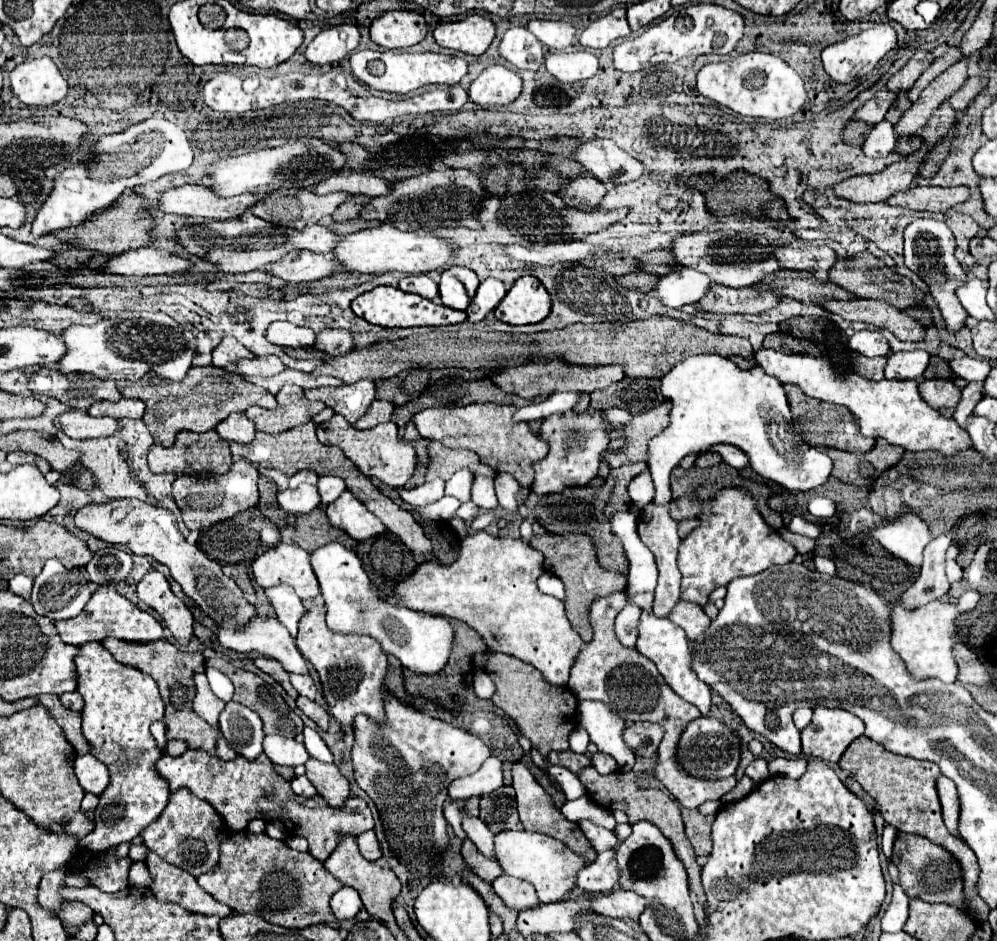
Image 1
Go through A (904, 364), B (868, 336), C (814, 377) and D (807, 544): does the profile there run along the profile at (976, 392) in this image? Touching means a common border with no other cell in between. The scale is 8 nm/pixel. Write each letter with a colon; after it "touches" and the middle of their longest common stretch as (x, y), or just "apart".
A: apart
B: apart
C: touches (957, 422)
D: apart

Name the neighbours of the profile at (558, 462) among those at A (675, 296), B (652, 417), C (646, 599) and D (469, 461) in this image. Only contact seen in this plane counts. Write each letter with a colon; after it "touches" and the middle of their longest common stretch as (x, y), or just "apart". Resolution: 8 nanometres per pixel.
A: apart
B: touches (624, 438)
C: apart
D: apart

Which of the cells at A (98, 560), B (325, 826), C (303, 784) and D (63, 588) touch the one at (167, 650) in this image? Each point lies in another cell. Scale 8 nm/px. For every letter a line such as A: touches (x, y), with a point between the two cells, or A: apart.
A: apart
B: touches (204, 750)
C: apart
D: apart

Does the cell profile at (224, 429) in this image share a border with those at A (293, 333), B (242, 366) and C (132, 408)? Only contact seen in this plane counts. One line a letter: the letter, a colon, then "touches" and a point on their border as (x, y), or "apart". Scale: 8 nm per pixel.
A: apart
B: apart
C: apart

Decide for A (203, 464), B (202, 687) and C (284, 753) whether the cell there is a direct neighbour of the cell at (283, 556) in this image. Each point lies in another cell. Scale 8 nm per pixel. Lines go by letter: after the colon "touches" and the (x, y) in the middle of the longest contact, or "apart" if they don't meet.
A: apart
B: apart
C: apart

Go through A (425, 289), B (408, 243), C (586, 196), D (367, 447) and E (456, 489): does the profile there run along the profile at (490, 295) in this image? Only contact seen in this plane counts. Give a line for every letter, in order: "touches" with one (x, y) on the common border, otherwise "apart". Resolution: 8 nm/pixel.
A: apart
B: apart
C: apart
D: apart
E: apart

